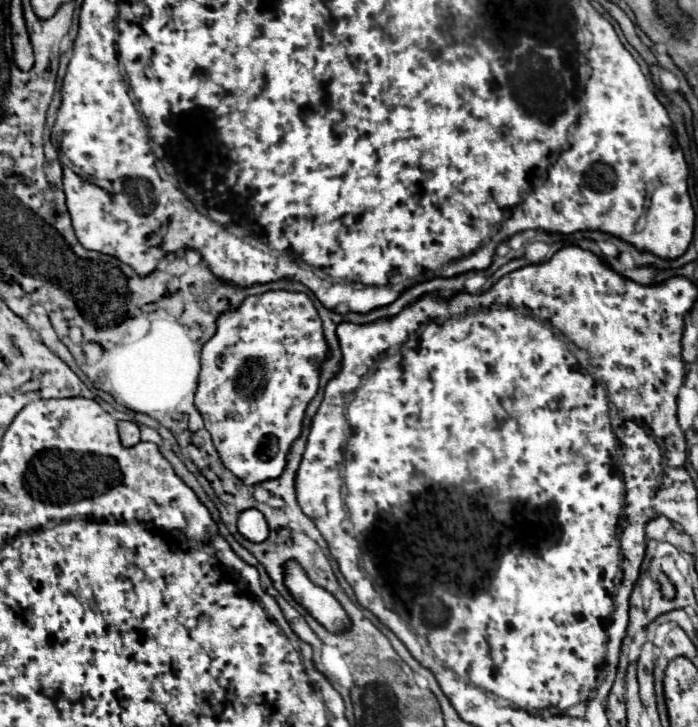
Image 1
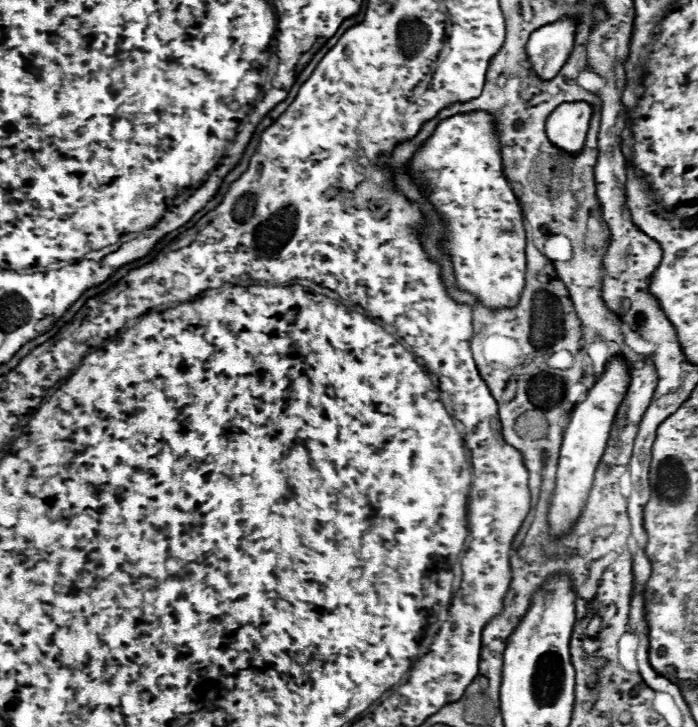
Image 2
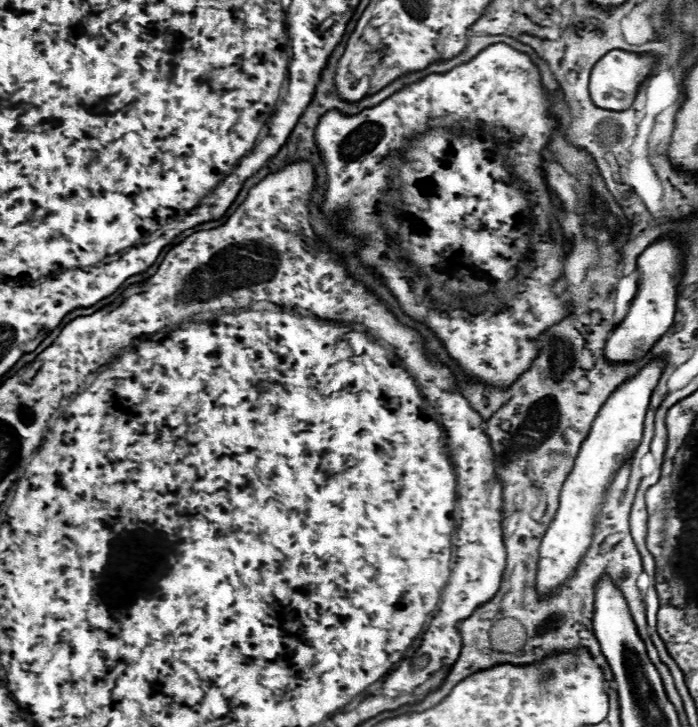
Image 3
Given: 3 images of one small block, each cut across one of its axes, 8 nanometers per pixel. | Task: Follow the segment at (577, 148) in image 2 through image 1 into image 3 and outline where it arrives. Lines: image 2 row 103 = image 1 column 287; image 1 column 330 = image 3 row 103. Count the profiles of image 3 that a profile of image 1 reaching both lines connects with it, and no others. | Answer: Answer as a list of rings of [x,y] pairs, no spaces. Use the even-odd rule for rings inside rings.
[[[612,50],[612,52],[608,52],[604,58],[600,58],[594,64],[592,74],[590,74],[588,90],[590,90],[592,102],[598,108],[604,108],[604,110],[626,110],[634,102],[634,96],[636,96],[642,80],[646,80],[650,76],[654,66],[656,66],[656,56],[652,56],[652,54],[636,54],[636,52],[626,52],[626,50]],[[612,88],[618,88],[618,90],[626,92],[628,94],[626,100],[612,98],[610,96]]]

